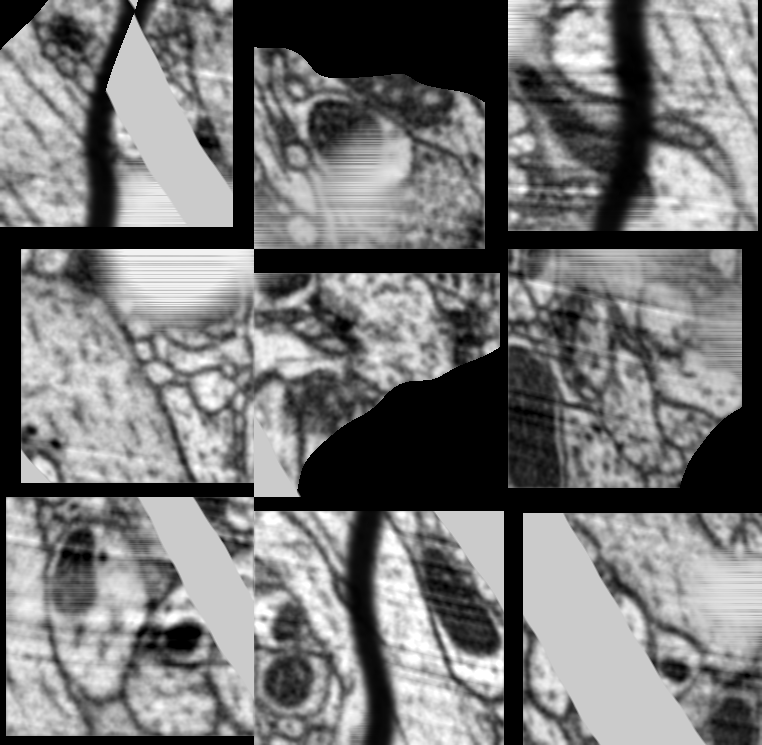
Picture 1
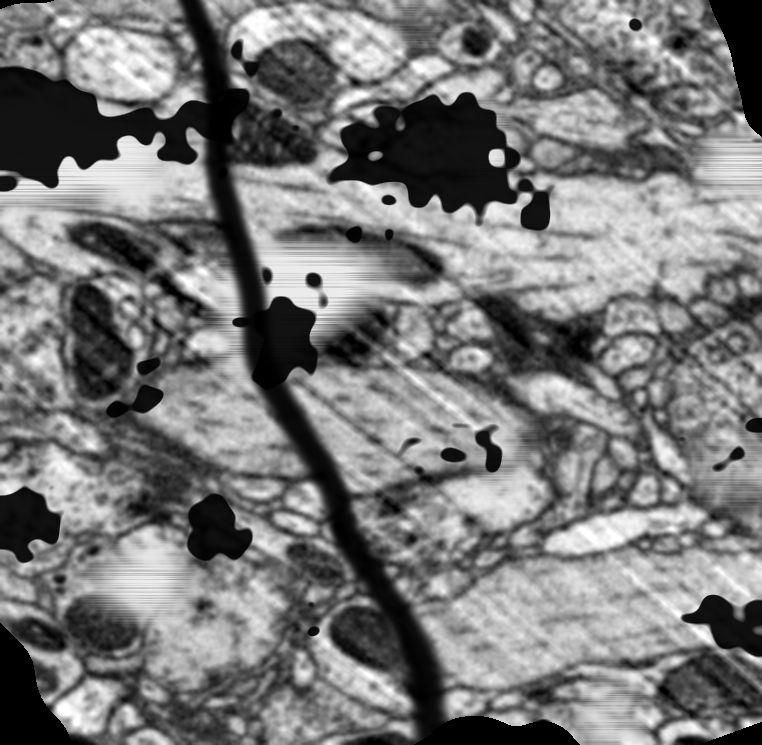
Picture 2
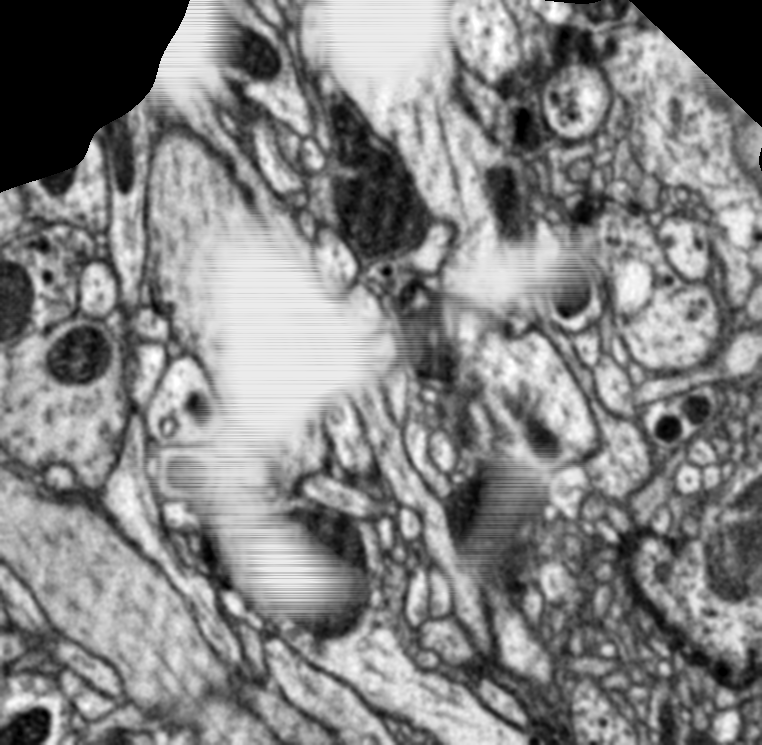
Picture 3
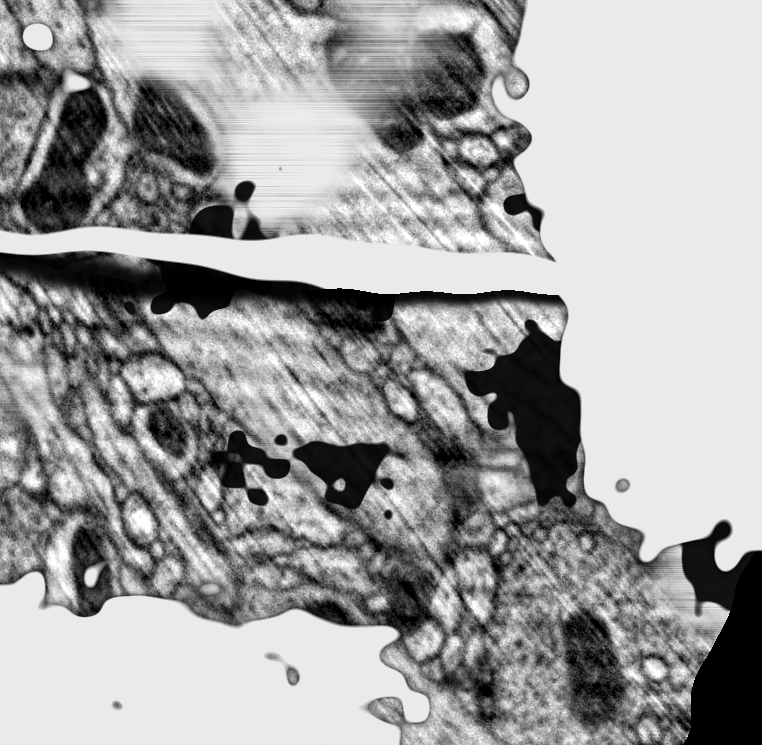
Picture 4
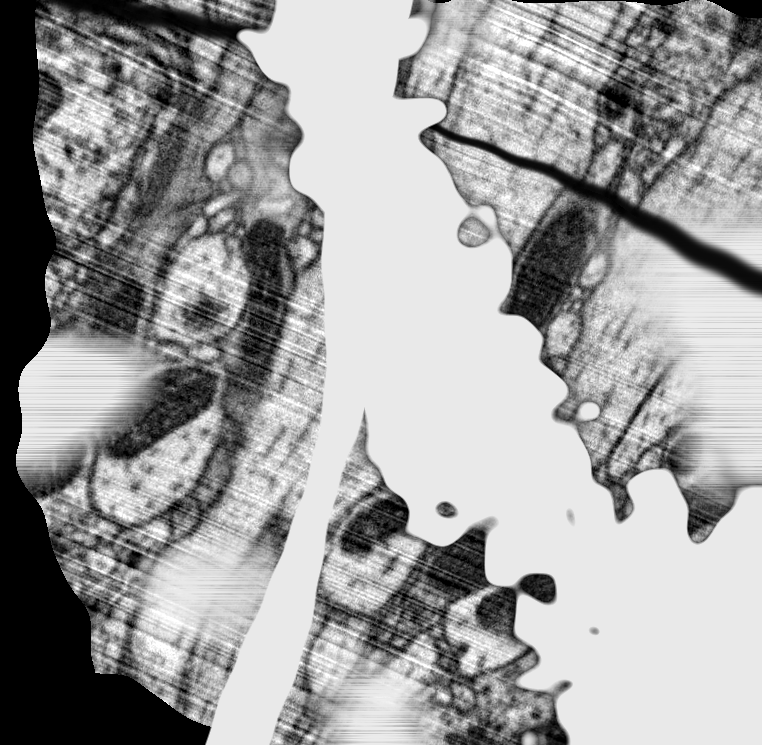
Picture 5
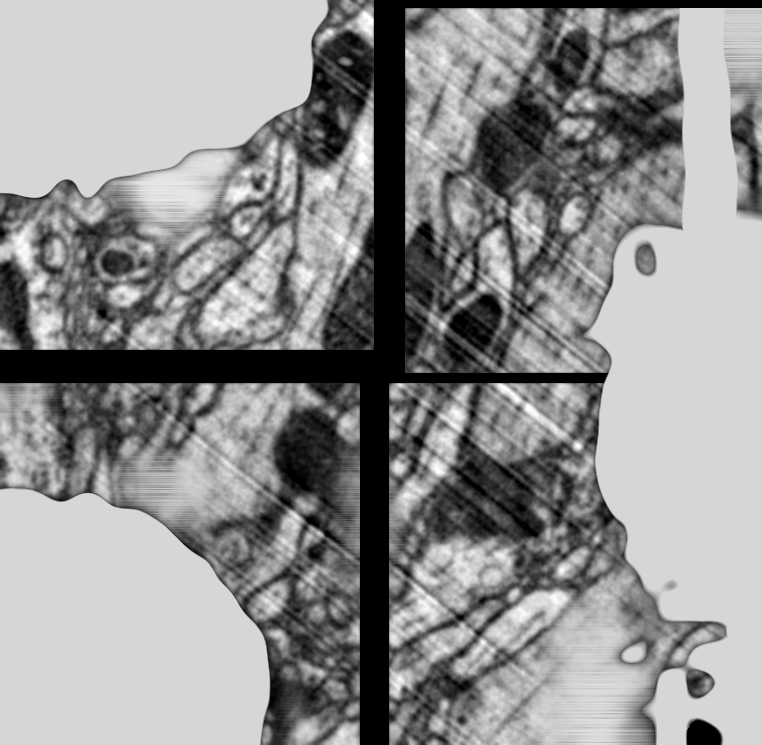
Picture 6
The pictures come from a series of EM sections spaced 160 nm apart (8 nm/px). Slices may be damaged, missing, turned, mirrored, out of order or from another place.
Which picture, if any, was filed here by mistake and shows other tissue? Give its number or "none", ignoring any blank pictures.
none

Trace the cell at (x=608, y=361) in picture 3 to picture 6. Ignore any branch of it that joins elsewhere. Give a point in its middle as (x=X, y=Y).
(x=197, y=268)

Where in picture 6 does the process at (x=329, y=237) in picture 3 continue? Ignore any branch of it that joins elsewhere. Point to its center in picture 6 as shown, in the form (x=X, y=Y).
(x=529, y=220)

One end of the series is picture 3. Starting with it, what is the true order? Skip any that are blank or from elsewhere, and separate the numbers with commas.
3, 6, 2, 4, 1, 5

